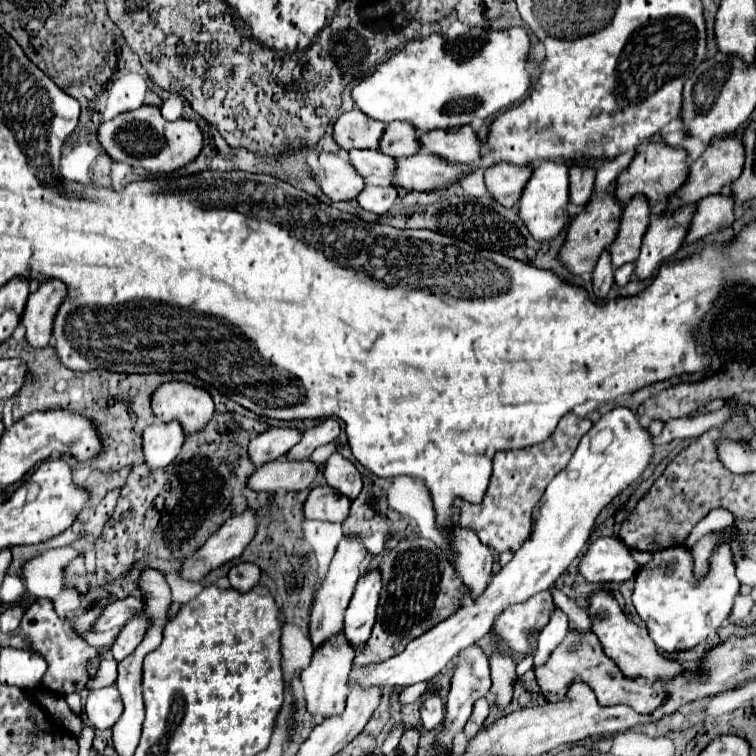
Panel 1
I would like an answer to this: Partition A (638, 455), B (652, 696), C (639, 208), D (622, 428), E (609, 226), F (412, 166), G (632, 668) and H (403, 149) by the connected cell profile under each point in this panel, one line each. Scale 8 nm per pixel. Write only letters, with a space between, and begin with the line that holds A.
A D
B
C
E
F
G
H

